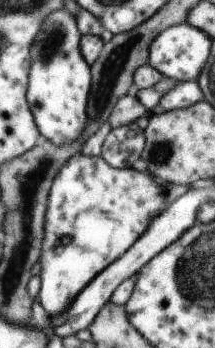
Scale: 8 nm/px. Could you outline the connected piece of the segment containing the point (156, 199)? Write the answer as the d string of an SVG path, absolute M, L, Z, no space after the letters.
M79 151L64 164L64 167L60 169L59 175L56 176L54 183L51 185L49 199L47 200L47 217L44 220L44 241L42 243L42 251L40 252L40 273L38 275L40 286L36 299L38 303L42 305L42 309L46 311L49 317L60 315L64 309L68 309L68 305L70 305L77 293L80 293L80 291L82 291L91 280L94 280L95 276L98 276L104 268L107 268L108 265L118 260L119 257L143 235L146 229L152 224L148 223L150 217L156 215L156 213L160 211L160 207L164 210L167 209L164 207L165 198L166 193L160 195L160 187L156 185L156 182L148 175L148 173L144 175L143 172L128 167L126 167L126 169L118 169L108 165L101 156L88 157L82 155Z

